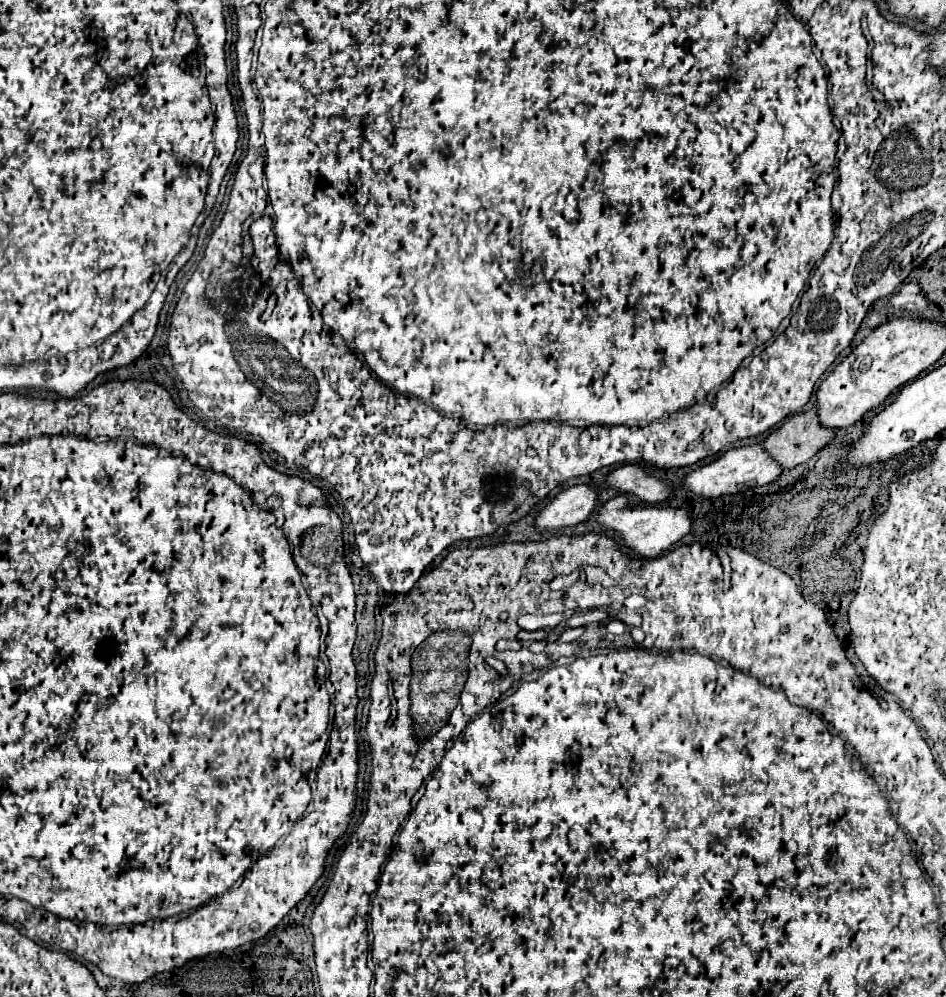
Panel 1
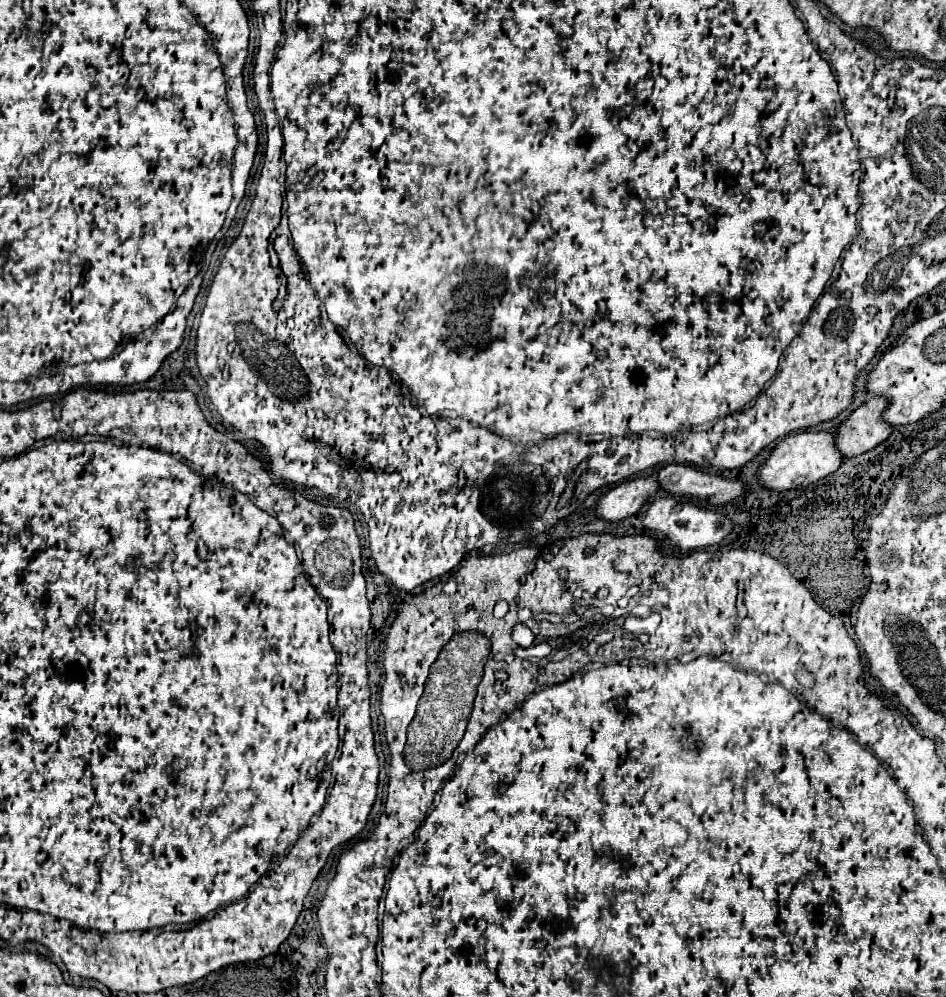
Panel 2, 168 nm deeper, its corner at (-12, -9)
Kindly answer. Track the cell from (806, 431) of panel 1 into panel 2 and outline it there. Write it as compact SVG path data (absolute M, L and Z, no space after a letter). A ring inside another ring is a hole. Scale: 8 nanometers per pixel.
M874 396L864 406L854 410L852 416L838 428L838 448L846 458L876 448L892 434L894 426L882 418L886 408L888 400Z

